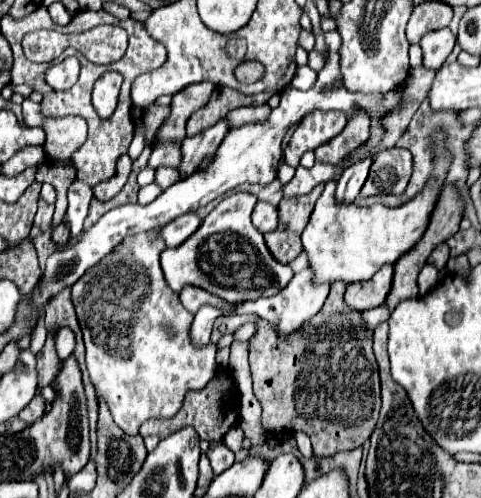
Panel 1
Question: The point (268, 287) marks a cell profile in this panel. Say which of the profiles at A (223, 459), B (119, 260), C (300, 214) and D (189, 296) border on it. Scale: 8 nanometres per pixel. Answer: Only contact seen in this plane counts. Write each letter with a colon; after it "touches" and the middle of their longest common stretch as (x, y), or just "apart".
A: apart
B: touches (169, 285)
C: touches (271, 253)
D: touches (201, 288)

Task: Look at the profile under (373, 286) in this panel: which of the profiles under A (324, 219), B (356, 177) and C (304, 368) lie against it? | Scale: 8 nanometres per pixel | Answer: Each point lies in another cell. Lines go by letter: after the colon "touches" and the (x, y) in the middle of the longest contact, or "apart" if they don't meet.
A: touches (372, 276)
B: apart
C: touches (347, 304)

